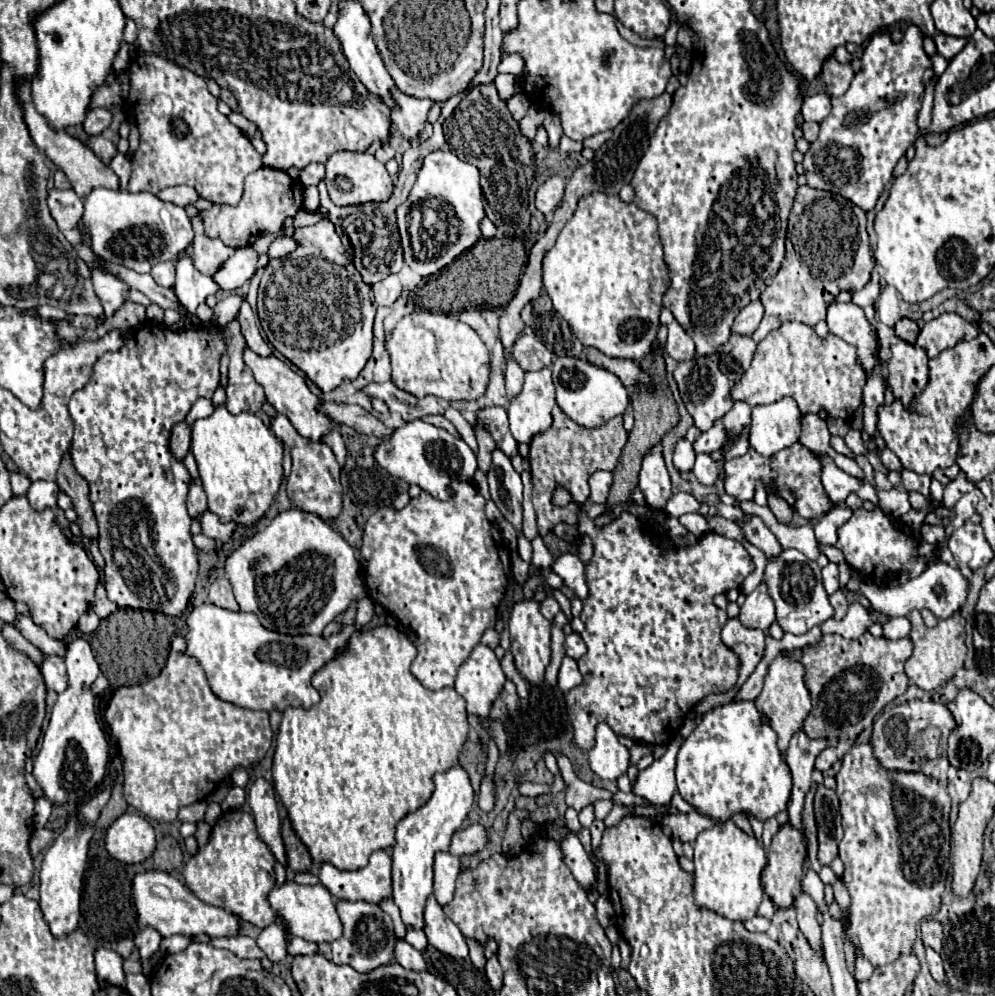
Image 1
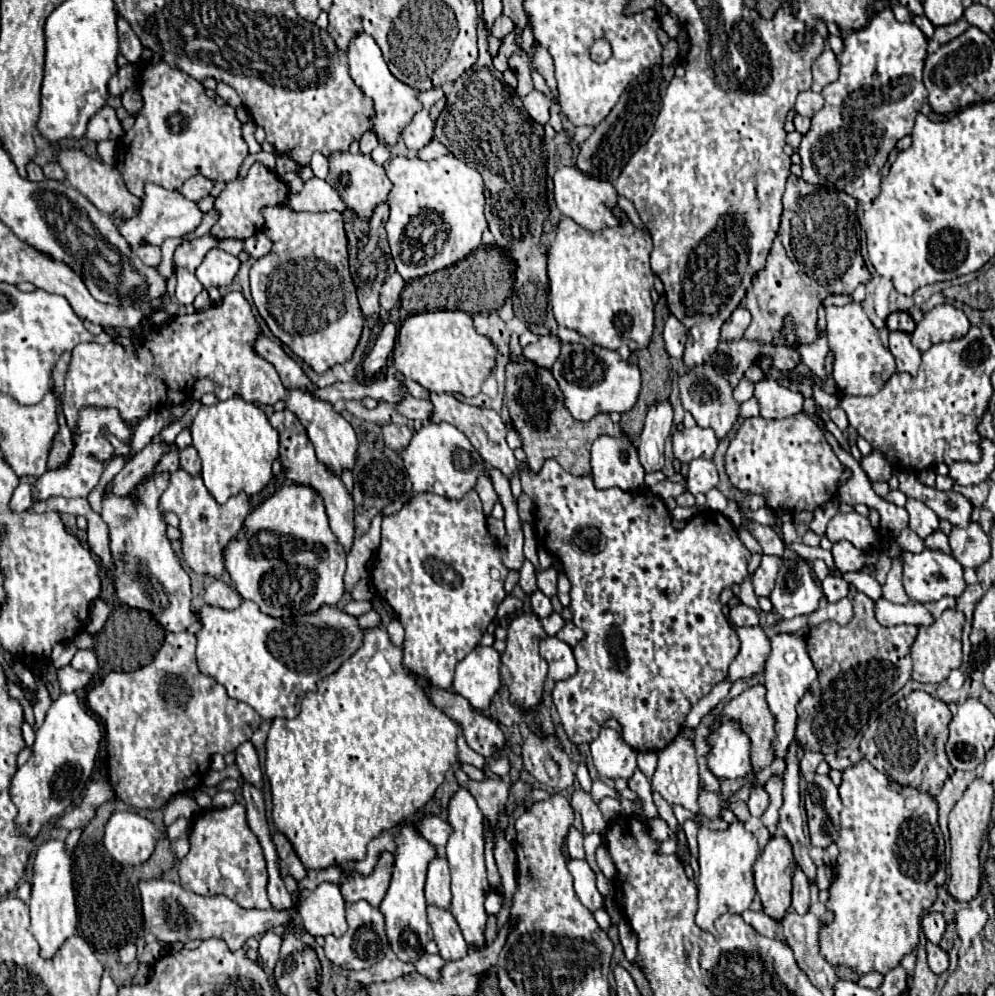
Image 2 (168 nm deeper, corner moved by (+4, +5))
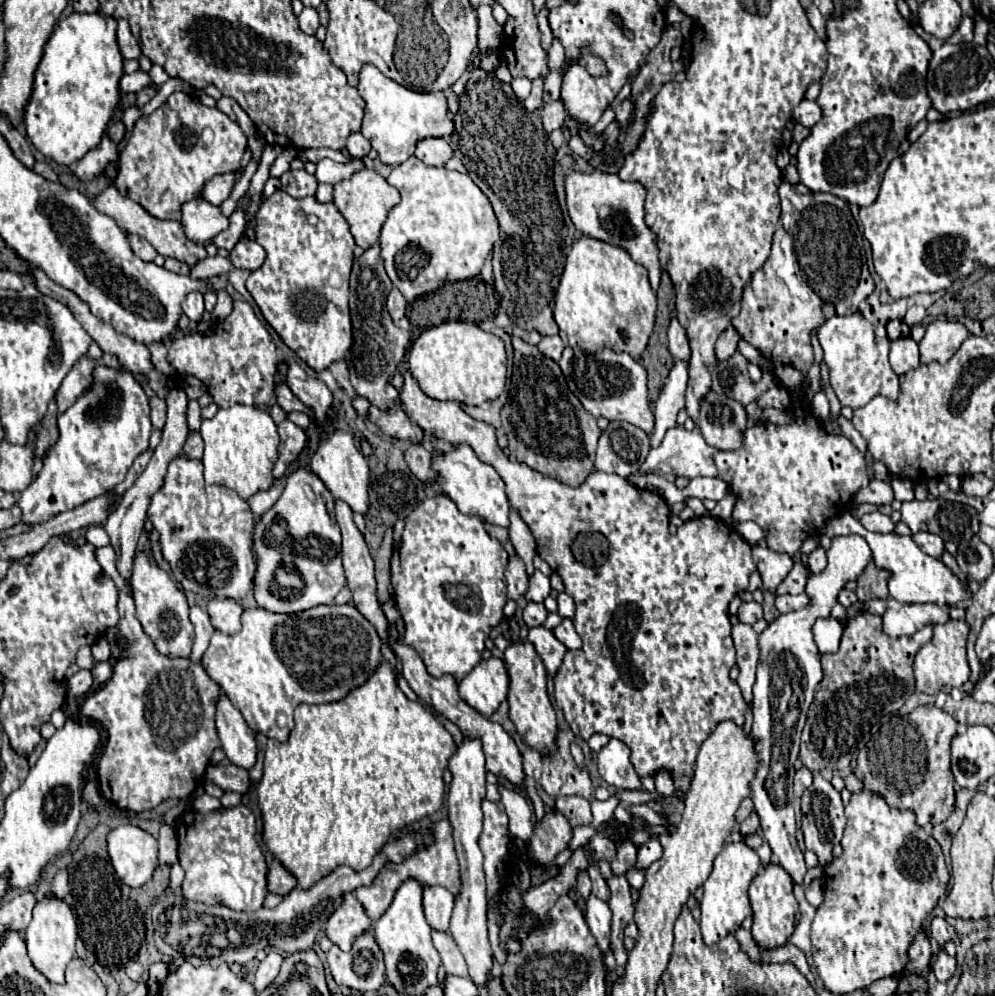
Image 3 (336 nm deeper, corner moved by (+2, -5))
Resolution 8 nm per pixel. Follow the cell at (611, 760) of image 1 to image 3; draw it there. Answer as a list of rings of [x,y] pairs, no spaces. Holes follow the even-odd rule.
[[[610,739],[606,747],[598,751],[598,771],[602,779],[618,791],[640,789],[640,777],[630,763],[630,749],[620,739]]]

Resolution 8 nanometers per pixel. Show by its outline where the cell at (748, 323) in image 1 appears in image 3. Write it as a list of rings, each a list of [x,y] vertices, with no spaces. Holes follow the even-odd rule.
[[[728,327],[716,341],[716,357],[720,361],[730,359],[738,351],[738,341],[740,341],[740,333],[734,327]]]

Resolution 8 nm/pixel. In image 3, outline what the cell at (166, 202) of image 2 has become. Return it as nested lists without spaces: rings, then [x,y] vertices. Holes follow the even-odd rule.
[[[204,199],[186,201],[180,213],[186,237],[190,237],[190,241],[196,243],[204,243],[228,227],[228,217],[224,217],[218,207],[210,205]]]

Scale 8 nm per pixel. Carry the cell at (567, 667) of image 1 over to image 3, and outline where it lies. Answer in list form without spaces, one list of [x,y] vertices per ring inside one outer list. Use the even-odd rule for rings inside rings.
[[[534,627],[534,629],[530,629],[528,641],[536,647],[538,655],[542,657],[542,661],[544,661],[544,665],[546,665],[546,669],[548,669],[548,673],[554,675],[554,673],[560,669],[562,657],[566,655],[568,649],[554,637],[552,631],[548,631],[548,629],[544,629],[544,627]]]

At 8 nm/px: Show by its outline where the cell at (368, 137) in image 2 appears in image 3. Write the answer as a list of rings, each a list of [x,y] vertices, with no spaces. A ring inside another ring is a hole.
[[[354,133],[354,135],[350,135],[348,137],[348,145],[346,145],[346,149],[348,149],[348,153],[352,155],[352,157],[358,157],[358,159],[364,159],[368,153],[370,153],[370,141],[366,141],[360,133]]]

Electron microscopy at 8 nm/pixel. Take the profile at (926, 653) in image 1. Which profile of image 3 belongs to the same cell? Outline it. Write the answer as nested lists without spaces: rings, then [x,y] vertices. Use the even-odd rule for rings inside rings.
[[[950,619],[944,625],[934,627],[934,637],[930,643],[926,643],[918,655],[914,657],[914,673],[916,673],[916,691],[922,693],[936,693],[940,689],[948,687],[960,687],[968,681],[970,669],[966,661],[966,637],[968,637],[968,625],[966,621],[954,621]]]

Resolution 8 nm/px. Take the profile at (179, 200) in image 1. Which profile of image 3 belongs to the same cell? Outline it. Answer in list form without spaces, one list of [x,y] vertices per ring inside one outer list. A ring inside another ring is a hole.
[[[218,175],[214,179],[210,179],[204,187],[202,187],[202,199],[210,201],[212,205],[220,205],[224,199],[228,199],[230,191],[234,187],[234,175]]]

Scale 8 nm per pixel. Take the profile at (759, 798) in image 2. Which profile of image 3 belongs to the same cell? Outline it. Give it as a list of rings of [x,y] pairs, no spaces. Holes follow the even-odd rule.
[[[752,811],[750,817],[740,825],[740,833],[756,833],[760,829],[760,821],[758,821],[758,813]]]

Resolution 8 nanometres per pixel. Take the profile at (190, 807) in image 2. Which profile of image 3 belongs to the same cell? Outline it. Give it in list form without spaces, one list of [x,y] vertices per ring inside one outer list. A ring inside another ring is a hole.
[[[162,825],[160,827],[160,835],[158,835],[158,861],[164,865],[172,865],[178,861],[178,839],[176,839],[176,831],[170,825]]]

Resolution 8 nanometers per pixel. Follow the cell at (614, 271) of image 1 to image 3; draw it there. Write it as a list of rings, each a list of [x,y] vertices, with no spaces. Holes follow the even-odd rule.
[[[582,235],[578,241],[574,241],[572,251],[566,257],[566,265],[564,265],[554,301],[556,301],[554,319],[560,327],[560,331],[566,333],[570,347],[582,349],[588,353],[608,347],[616,353],[628,353],[636,361],[644,353],[648,339],[652,335],[652,329],[654,329],[656,295],[650,287],[646,267],[632,261],[632,257],[626,253],[626,249]]]

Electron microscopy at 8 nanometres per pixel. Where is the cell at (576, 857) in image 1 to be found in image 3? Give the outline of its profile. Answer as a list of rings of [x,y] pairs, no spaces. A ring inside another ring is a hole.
[[[590,893],[590,897],[586,899],[586,923],[592,931],[592,935],[596,937],[598,945],[602,951],[608,951],[610,947],[610,921],[612,921],[612,911],[608,907],[606,901],[600,901],[598,897],[594,897]]]

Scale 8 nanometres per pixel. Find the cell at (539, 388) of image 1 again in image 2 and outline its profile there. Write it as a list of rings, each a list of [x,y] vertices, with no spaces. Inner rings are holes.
[[[544,335],[536,343],[530,343],[524,347],[524,357],[532,359],[536,365],[552,367],[552,363],[560,355],[560,341],[556,335]]]

